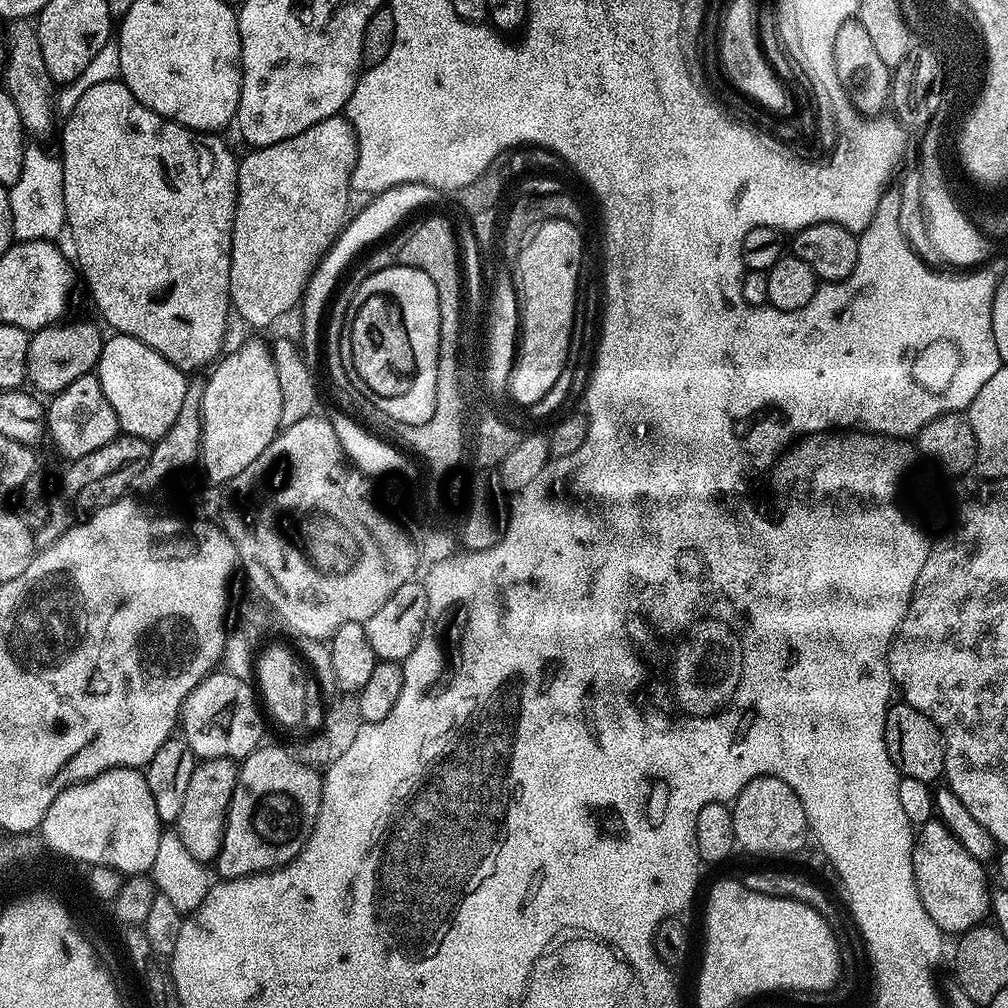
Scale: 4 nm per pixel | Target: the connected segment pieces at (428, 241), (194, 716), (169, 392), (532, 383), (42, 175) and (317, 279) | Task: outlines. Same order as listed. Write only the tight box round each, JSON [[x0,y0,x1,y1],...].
[[363,216,462,468],[178,670,264,762],[98,334,189,442],[507,220,584,406],[8,143,66,241],[298,184,442,361]]

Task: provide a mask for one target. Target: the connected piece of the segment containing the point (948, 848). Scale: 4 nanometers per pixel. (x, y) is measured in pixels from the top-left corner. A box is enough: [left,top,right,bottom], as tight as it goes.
[912,818,990,934]

